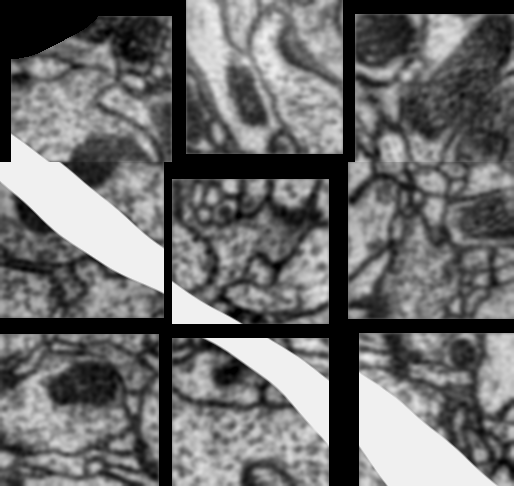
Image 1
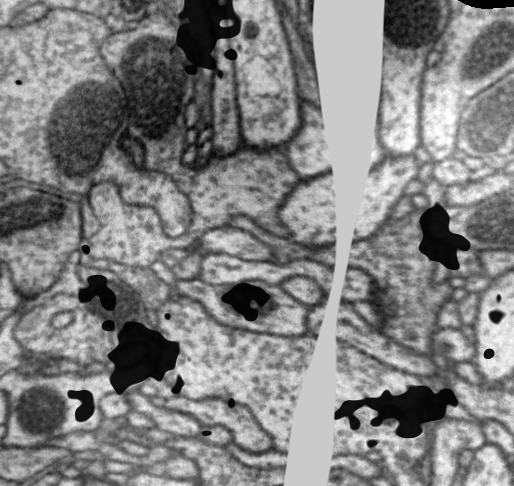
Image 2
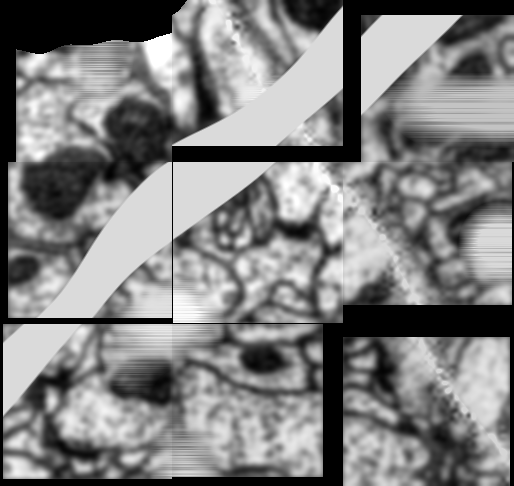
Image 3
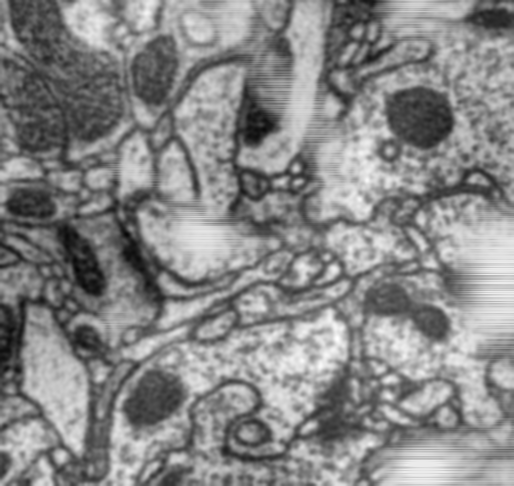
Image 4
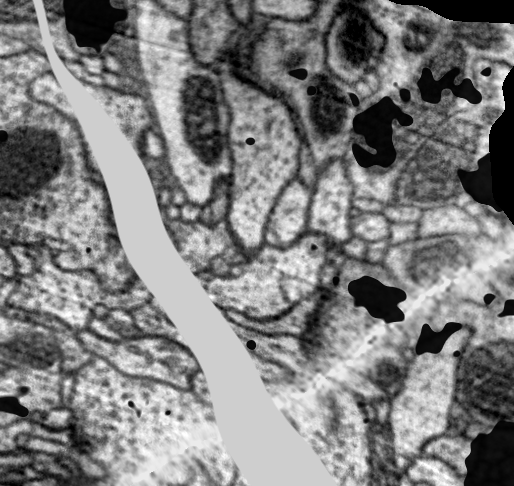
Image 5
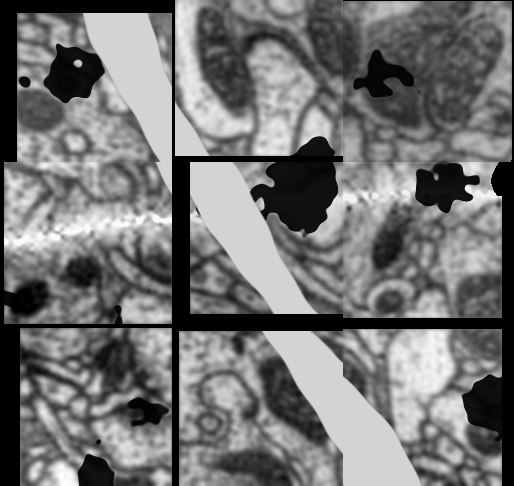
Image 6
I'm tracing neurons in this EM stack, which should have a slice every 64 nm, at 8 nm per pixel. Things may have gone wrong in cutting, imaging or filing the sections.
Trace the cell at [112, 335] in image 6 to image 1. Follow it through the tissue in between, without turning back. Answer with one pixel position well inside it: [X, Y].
[133, 401]

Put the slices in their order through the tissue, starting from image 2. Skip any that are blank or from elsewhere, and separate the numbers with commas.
2, 3, 1, 5, 4, 6

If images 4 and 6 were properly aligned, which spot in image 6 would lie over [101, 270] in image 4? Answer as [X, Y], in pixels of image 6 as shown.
[379, 233]

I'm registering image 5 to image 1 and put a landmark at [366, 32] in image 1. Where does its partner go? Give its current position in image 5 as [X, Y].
[346, 35]

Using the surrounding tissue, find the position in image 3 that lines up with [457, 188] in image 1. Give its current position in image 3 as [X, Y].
[444, 193]

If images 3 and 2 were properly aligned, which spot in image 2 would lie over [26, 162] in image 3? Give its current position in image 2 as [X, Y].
[53, 112]

